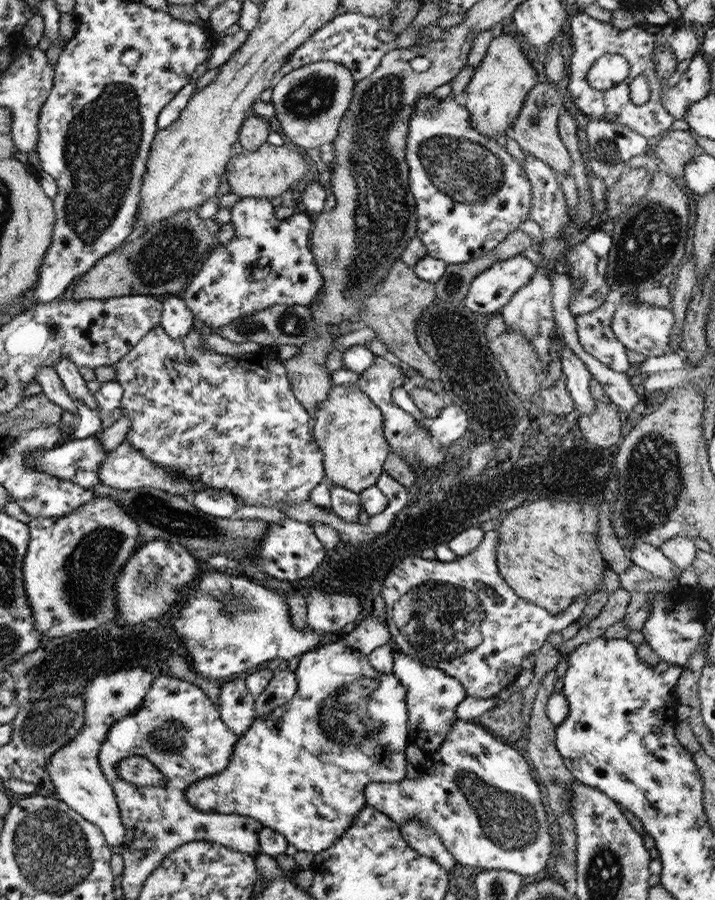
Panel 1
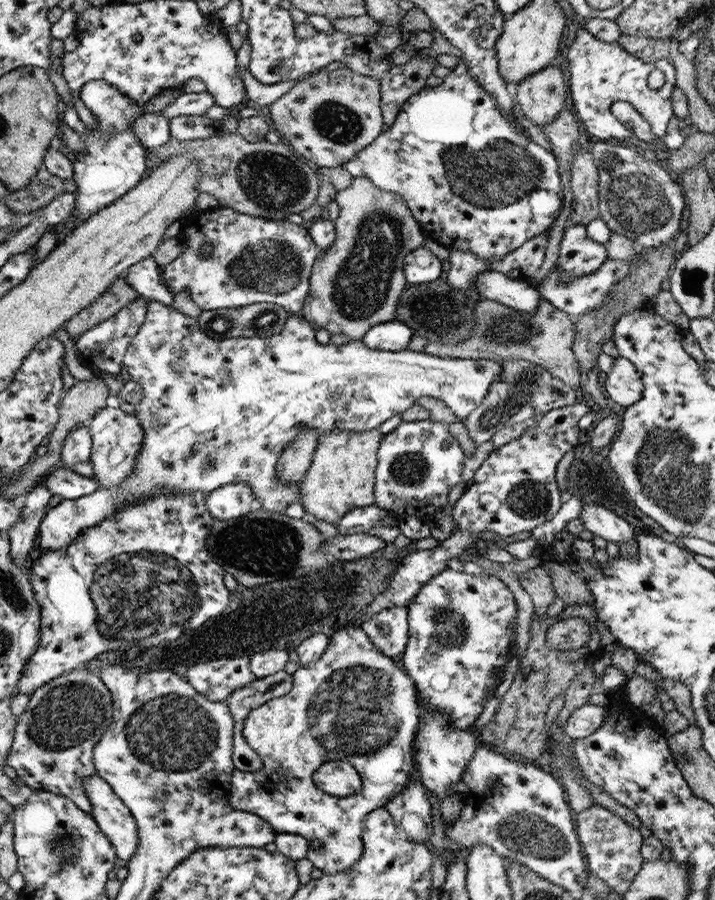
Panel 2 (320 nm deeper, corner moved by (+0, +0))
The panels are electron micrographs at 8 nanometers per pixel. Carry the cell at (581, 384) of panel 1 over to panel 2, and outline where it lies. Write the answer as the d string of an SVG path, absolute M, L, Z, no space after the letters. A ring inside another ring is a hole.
M497 270L480 272L476 276L476 288L482 298L490 299L516 312L535 313L541 296L527 281L510 280Z

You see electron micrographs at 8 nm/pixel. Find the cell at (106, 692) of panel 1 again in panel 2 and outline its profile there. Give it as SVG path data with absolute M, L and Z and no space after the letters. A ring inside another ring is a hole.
M97 774L83 778L83 784L93 804L92 816L125 864L139 848L139 828L133 813L109 783Z

